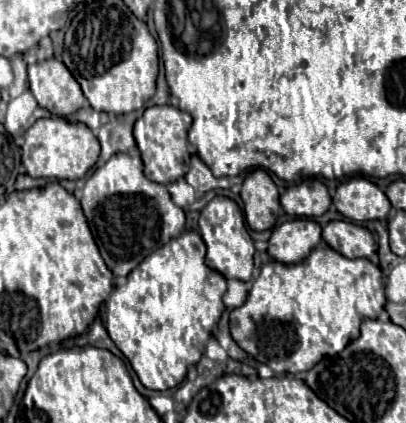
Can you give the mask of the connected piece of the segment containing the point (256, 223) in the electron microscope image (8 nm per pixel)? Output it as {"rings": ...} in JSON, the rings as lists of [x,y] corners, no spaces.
{"rings":[[[252,170],[242,184],[242,202],[246,222],[252,230],[268,230],[274,228],[280,200],[278,188],[266,170]]]}

